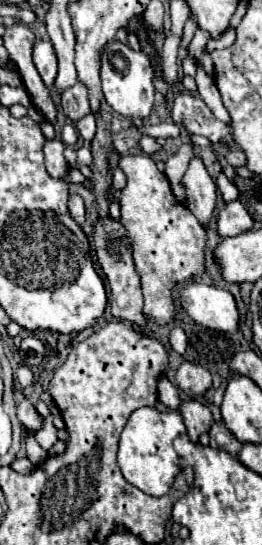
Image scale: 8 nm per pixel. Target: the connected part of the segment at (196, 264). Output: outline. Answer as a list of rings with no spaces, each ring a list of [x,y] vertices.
[[[124,155],[120,159],[120,169],[128,179],[118,199],[122,205],[120,221],[134,245],[134,261],[142,279],[144,315],[164,325],[176,317],[170,297],[172,287],[188,277],[198,277],[204,273],[206,231],[196,215],[174,197],[168,177],[158,171],[150,155]]]

